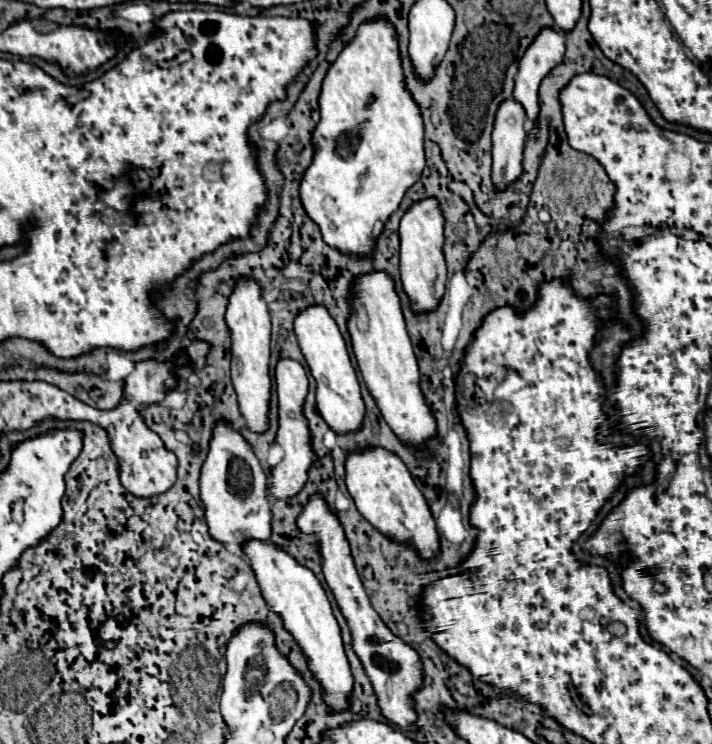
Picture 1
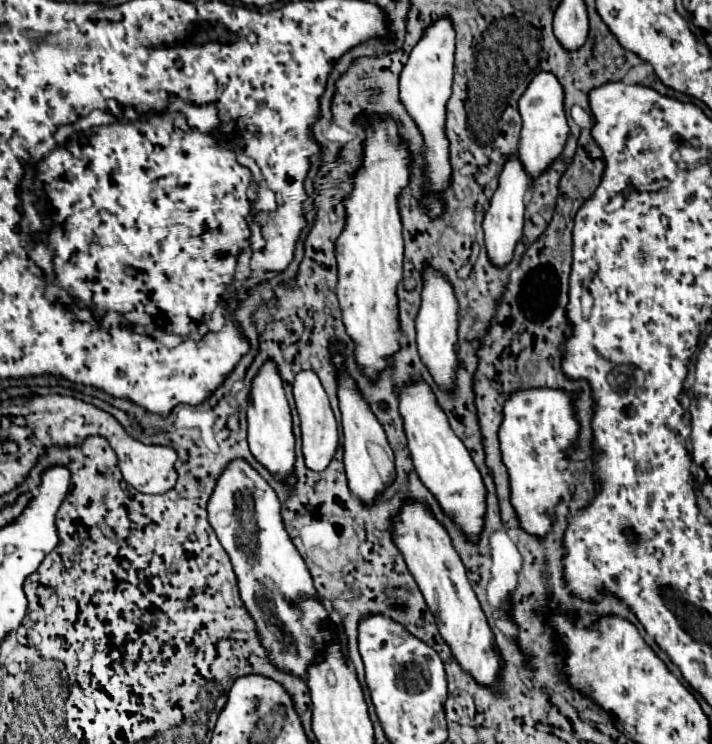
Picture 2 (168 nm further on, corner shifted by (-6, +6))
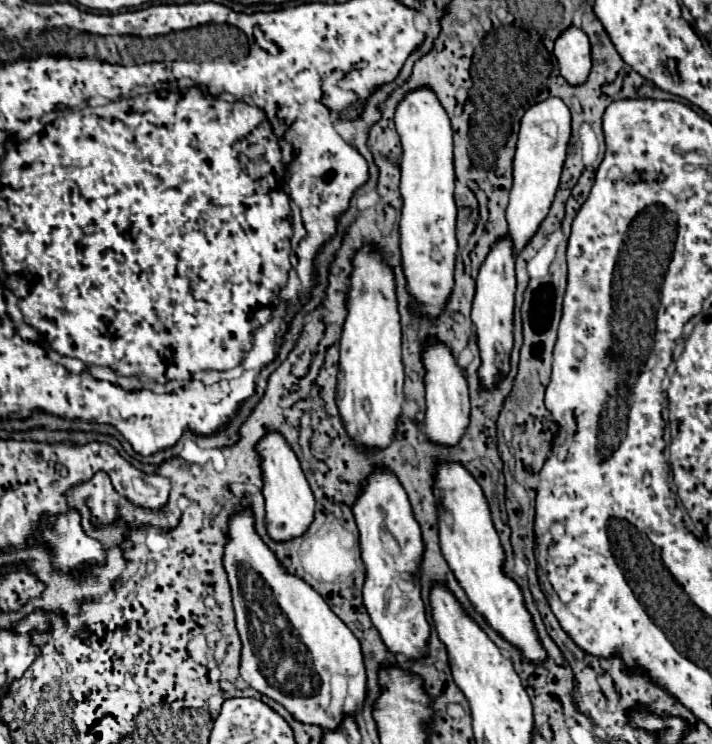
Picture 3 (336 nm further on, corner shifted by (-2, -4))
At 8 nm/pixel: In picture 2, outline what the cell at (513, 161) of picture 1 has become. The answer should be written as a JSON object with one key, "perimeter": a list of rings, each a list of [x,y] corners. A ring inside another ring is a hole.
{"perimeter":[[[512,158],[504,164],[504,170],[500,174],[500,186],[494,192],[494,198],[490,202],[490,208],[484,216],[484,234],[486,234],[486,250],[488,250],[488,260],[496,268],[504,268],[510,264],[514,256],[514,248],[522,238],[522,228],[524,228],[524,208],[526,208],[526,190],[528,190],[528,174],[524,172],[522,164]]]}

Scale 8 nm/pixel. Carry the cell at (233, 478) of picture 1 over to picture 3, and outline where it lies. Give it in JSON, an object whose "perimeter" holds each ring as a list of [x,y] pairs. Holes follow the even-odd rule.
{"perimeter":[[[238,508],[228,518],[228,542],[224,546],[224,568],[228,574],[236,628],[242,638],[240,676],[258,692],[280,702],[296,720],[320,728],[338,728],[346,714],[356,714],[366,696],[366,672],[360,642],[348,626],[328,608],[322,596],[300,576],[290,574],[276,552],[266,546],[254,526],[252,508]]]}

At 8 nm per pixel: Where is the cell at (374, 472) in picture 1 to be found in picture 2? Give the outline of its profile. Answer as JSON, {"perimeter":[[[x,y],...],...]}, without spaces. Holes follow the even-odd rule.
{"perimeter":[[[408,500],[398,516],[394,516],[396,546],[404,554],[404,560],[416,578],[430,612],[436,616],[436,626],[444,642],[450,646],[452,656],[480,686],[492,686],[504,670],[502,654],[496,648],[496,638],[488,626],[486,614],[466,578],[464,564],[456,554],[448,532],[428,512],[426,506]]]}

